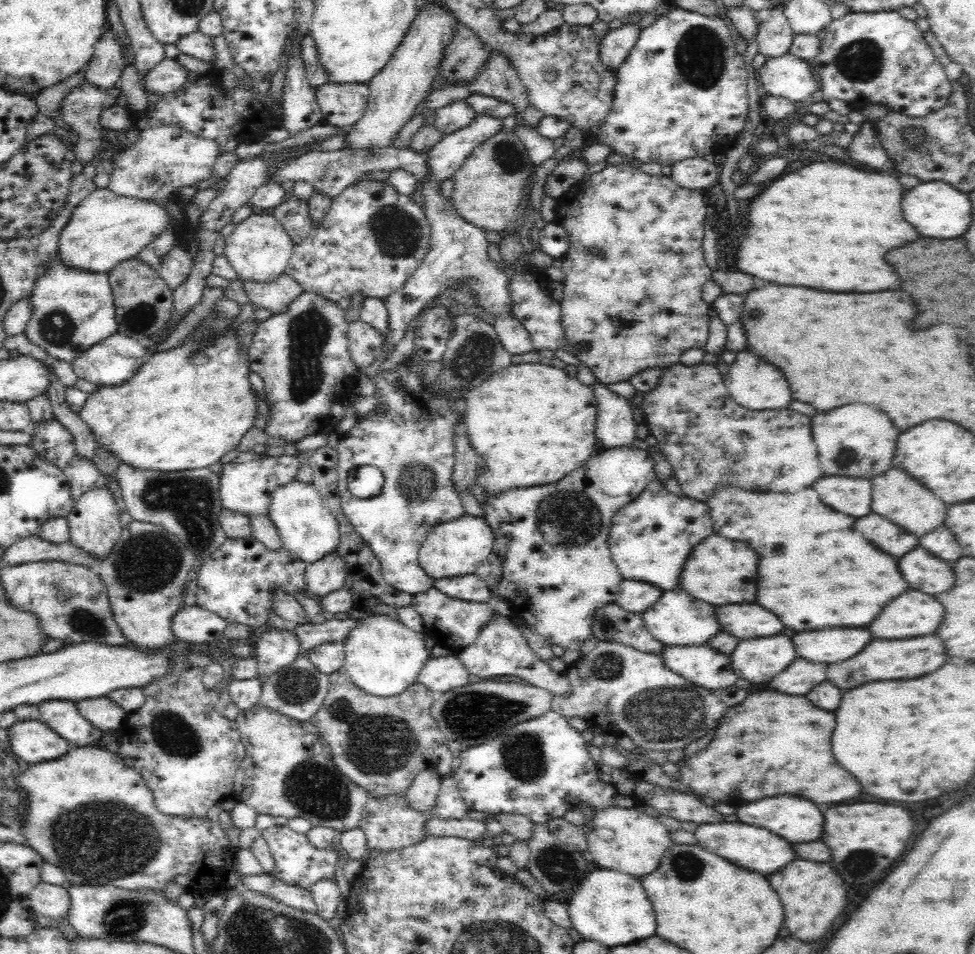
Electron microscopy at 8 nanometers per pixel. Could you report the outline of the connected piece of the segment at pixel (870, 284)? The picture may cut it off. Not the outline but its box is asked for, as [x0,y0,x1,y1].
[736,162,918,292]

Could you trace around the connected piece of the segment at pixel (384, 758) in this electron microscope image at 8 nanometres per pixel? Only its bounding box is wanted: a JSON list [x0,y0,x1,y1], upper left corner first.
[310,667,446,798]

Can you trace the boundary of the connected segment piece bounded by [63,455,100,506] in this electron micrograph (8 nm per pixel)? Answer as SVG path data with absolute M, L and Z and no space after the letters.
M78 455L72 459L72 462L63 470L70 487L70 497L72 497L72 506L82 496L82 493L92 490L99 484L100 473L93 461L78 459Z

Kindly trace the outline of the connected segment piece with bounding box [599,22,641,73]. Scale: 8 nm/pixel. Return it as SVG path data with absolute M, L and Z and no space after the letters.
M625 24L621 28L609 30L603 36L599 46L599 62L609 70L615 72L626 61L631 49L638 39L640 28L633 24Z

